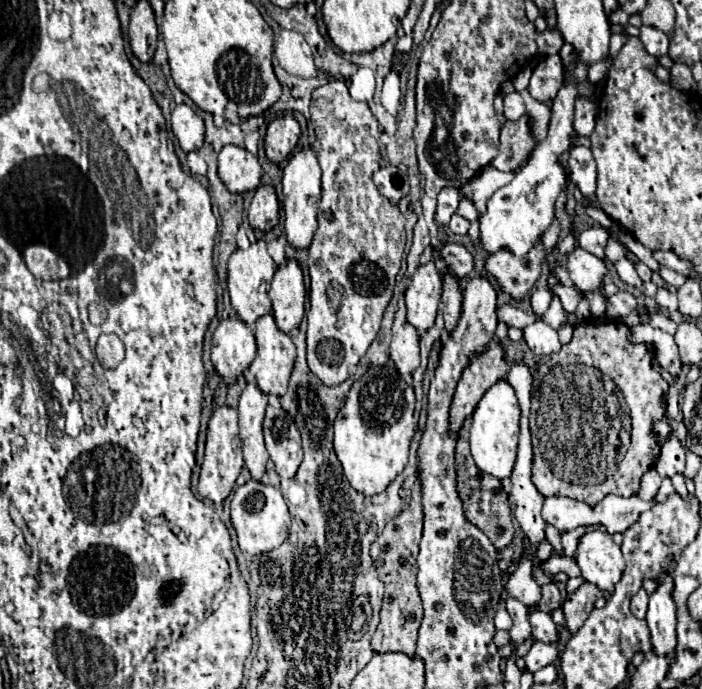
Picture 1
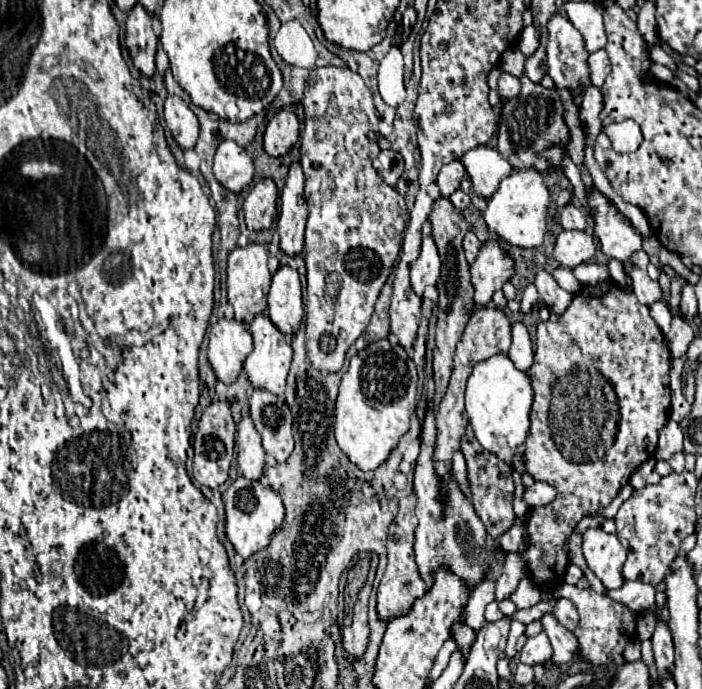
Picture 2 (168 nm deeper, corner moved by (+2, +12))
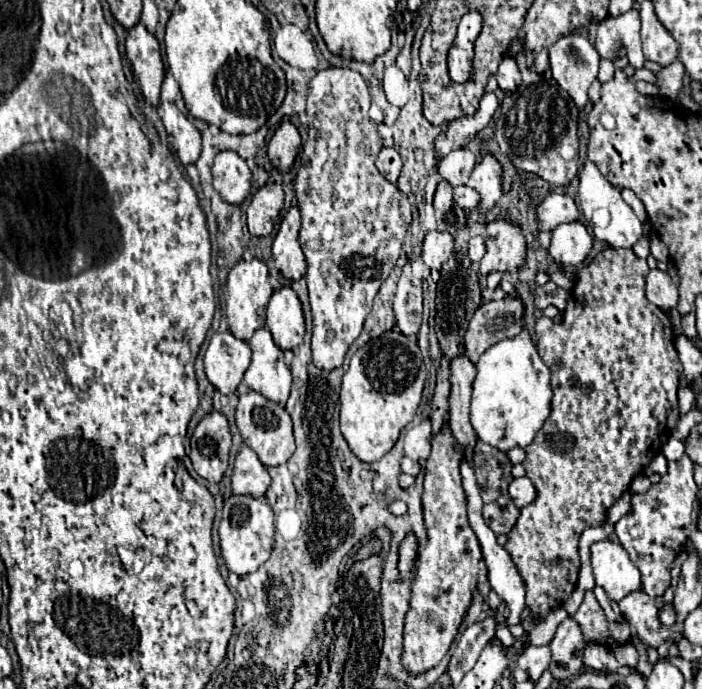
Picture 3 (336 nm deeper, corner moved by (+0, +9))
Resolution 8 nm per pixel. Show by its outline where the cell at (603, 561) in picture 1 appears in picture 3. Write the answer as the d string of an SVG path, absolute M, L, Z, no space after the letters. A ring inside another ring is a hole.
M604 539L594 543L590 551L596 585L600 585L610 599L620 601L624 595L642 589L640 571L630 561L626 549L620 543Z

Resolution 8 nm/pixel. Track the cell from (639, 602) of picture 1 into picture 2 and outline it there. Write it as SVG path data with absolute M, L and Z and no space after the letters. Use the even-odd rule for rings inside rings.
M624 582L622 588L610 590L607 592L607 596L628 606L632 612L642 614L654 604L656 590L652 584L646 584L646 582Z

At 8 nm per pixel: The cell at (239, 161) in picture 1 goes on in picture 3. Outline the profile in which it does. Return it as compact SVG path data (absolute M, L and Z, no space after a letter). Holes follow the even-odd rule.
M220 151L212 165L214 189L228 203L240 205L252 187L252 171L234 151Z

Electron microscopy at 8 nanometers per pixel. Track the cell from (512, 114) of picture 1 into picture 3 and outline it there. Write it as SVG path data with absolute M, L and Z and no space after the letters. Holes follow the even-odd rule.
M504 57L502 63L500 63L500 69L496 73L496 79L498 79L498 85L502 91L506 93L514 93L518 89L518 85L522 83L522 77L520 77L520 71L518 71L518 65L512 57Z

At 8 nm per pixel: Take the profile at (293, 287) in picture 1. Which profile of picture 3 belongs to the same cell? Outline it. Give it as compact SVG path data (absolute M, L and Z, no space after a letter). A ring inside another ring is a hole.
M292 287L274 291L266 307L266 325L280 349L294 349L304 339L304 315L298 295Z

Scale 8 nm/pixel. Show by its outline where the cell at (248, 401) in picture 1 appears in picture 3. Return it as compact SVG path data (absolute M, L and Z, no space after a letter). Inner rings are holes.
M242 447L234 461L234 473L232 473L232 491L236 495L252 495L252 497L264 497L266 489L270 485L270 475L266 465L258 459L258 455L250 447Z

